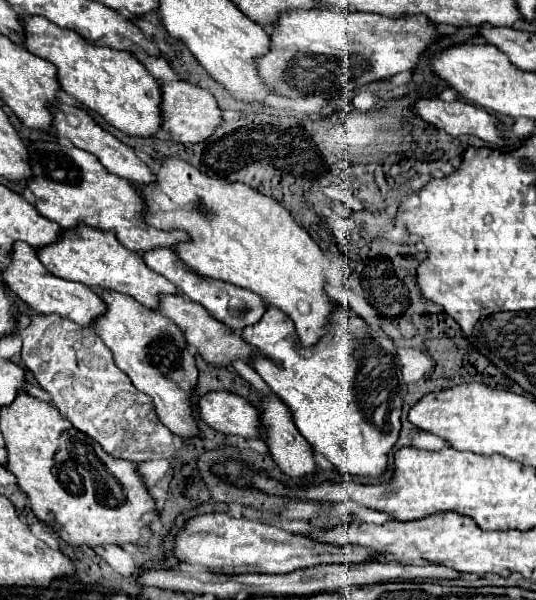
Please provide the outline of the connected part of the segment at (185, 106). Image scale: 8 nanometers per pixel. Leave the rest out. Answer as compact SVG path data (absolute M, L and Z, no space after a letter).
M171 81L163 85L163 131L171 133L173 141L177 143L185 143L185 145L195 145L195 143L203 143L207 137L211 137L211 133L215 133L215 129L221 125L221 109L215 101L215 97L197 87L191 85L187 81Z

